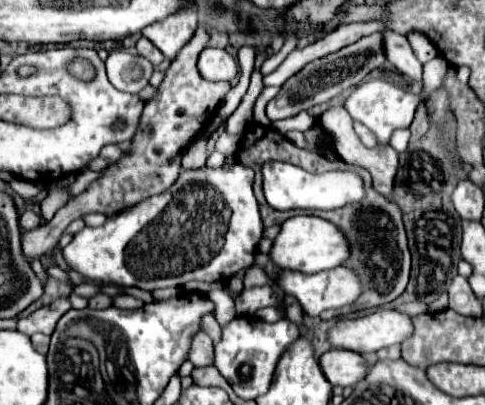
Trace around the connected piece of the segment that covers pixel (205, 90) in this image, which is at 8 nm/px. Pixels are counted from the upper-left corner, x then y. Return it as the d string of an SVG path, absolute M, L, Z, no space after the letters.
M200 25L194 31L190 43L186 43L186 47L182 47L182 51L170 63L162 85L158 87L156 95L144 107L140 129L132 141L130 153L122 161L106 167L104 177L92 183L84 193L76 195L72 201L68 201L62 209L58 209L52 221L32 231L26 231L22 235L22 255L26 257L28 263L32 263L34 259L40 259L46 251L58 245L64 229L74 219L86 213L104 213L104 215L118 213L124 207L136 205L146 197L166 191L176 181L176 177L180 175L182 151L194 141L194 135L198 135L198 131L202 131L202 127L210 123L210 119L216 115L218 105L222 103L226 93L232 89L228 81L212 83L212 81L202 79L202 75L198 73L196 59L198 59L200 49L208 47L208 41L210 41L210 35L206 27Z

